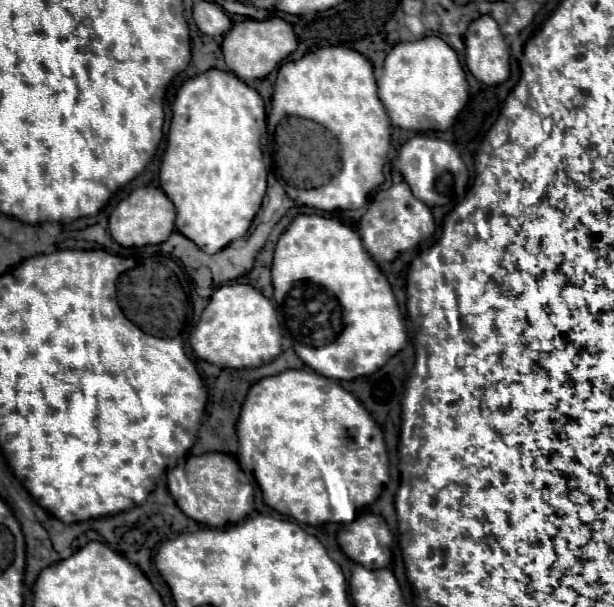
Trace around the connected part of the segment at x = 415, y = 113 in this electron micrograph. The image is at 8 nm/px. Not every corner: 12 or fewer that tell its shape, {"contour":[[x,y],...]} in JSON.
{"contour":[[437,35],[397,43],[378,96],[395,127],[447,131],[469,99]]}

